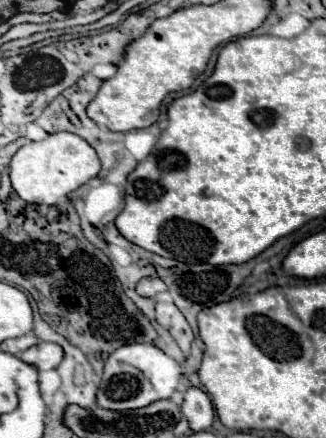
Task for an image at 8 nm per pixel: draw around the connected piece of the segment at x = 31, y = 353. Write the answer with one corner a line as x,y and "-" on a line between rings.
37,343
21,353
21,361
37,367
39,371
55,369
63,359
63,349
55,343

